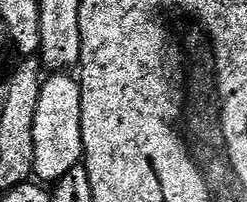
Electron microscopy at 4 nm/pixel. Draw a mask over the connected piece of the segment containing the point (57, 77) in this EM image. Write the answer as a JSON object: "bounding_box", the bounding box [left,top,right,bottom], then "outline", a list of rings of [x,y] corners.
{"bounding_box":[34,73,83,184],"outline":[[[54,73],[43,82],[40,105],[36,108],[36,165],[34,174],[43,184],[58,182],[68,169],[83,162],[82,154],[82,89],[70,73]]]}

